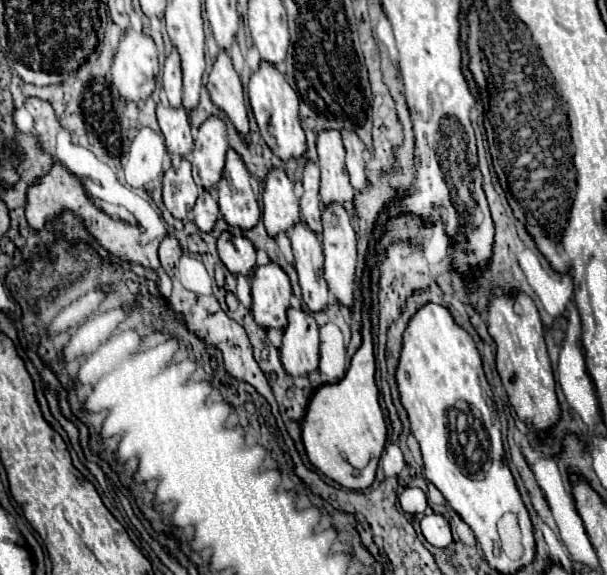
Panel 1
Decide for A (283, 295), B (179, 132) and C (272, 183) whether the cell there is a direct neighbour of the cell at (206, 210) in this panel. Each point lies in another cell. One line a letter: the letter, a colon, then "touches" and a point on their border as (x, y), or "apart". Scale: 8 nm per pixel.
A: apart
B: apart
C: apart

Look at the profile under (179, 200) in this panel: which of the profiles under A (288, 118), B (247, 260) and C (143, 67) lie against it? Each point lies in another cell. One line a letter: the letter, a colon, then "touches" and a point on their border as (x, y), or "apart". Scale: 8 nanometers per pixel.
A: apart
B: apart
C: apart

